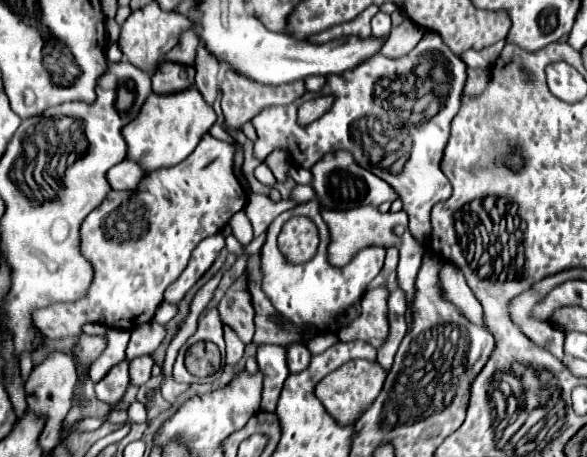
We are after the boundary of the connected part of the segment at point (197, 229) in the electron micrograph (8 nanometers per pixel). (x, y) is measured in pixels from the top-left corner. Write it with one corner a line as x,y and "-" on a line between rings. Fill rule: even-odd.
206,133
202,143
198,143
194,149
194,155
178,163
178,167
146,173
134,191
110,191
102,205
94,209
80,227
82,253
86,253
86,259
90,259
94,265
94,283
90,287
90,295
78,303
54,303
42,311
36,311
34,325
38,331
48,339
64,339
78,335
86,323
132,331
138,325
152,321
154,311
162,303
166,287
186,269
194,247
202,239
220,233
230,217
246,205
246,193
234,179
232,165
234,145
214,139
210,133

